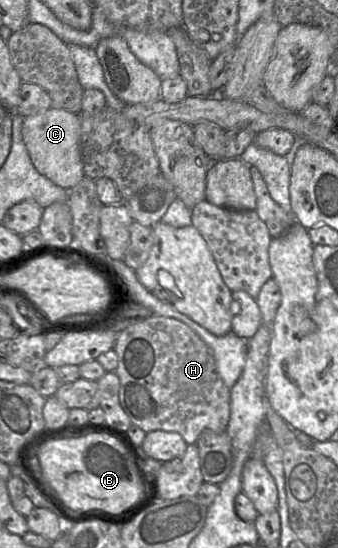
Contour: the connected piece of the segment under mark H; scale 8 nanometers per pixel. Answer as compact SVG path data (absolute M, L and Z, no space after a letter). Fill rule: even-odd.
M153 315L131 321L118 333L114 344L120 381L119 402L132 425L145 433L155 430L179 433L188 445L196 444L204 430L225 432L230 418L230 389L220 378L213 351L186 324L169 317Z

